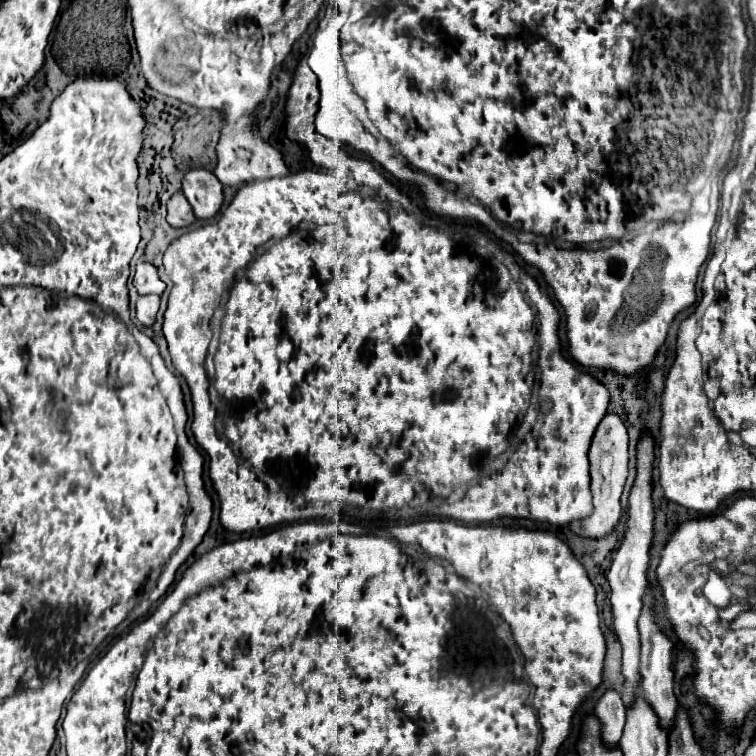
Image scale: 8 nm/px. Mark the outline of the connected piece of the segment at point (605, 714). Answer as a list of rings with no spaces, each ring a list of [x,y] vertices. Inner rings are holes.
[[[608,690],[600,698],[600,702],[596,704],[596,718],[602,724],[600,738],[602,738],[604,746],[606,748],[616,748],[620,738],[622,738],[624,724],[626,724],[626,708],[624,708],[618,692]]]

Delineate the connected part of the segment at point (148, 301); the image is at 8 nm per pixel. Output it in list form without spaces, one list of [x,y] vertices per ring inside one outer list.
[[[140,296],[136,304],[136,318],[144,326],[152,326],[156,322],[158,308],[160,308],[160,296]]]

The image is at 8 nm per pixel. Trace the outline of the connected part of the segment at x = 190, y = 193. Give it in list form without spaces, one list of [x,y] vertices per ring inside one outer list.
[[[204,168],[190,170],[184,176],[182,194],[192,204],[194,216],[202,218],[202,220],[214,218],[222,206],[222,200],[224,200],[220,180]]]

